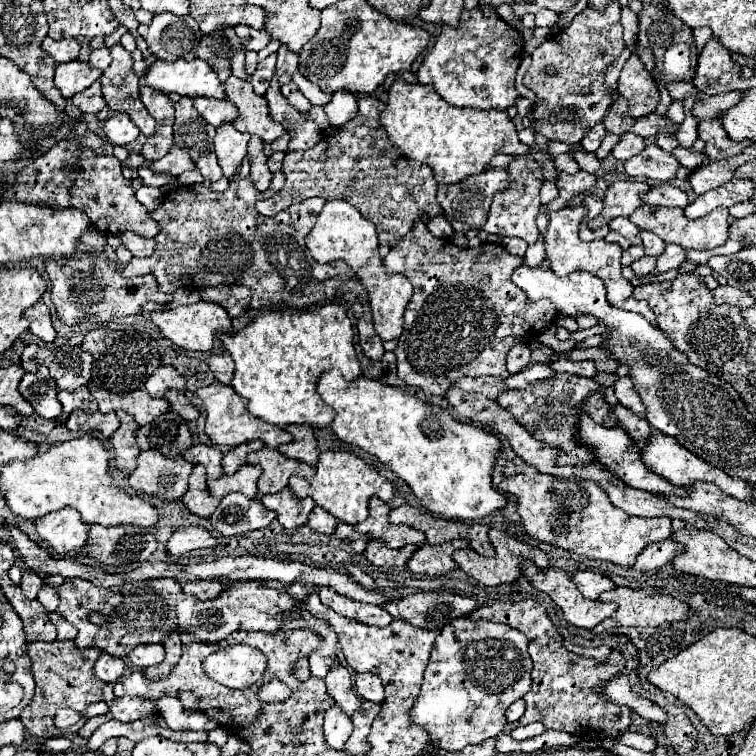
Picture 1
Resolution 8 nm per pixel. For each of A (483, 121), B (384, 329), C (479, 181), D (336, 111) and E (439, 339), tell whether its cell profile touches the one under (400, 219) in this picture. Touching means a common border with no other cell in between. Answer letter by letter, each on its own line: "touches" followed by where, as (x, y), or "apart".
A: touches (399, 150)
B: touches (361, 213)
C: touches (437, 200)
D: touches (350, 119)
E: touches (405, 235)

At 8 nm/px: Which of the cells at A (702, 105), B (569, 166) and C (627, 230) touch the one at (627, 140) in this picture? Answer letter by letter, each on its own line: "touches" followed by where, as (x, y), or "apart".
A: apart
B: apart
C: apart

